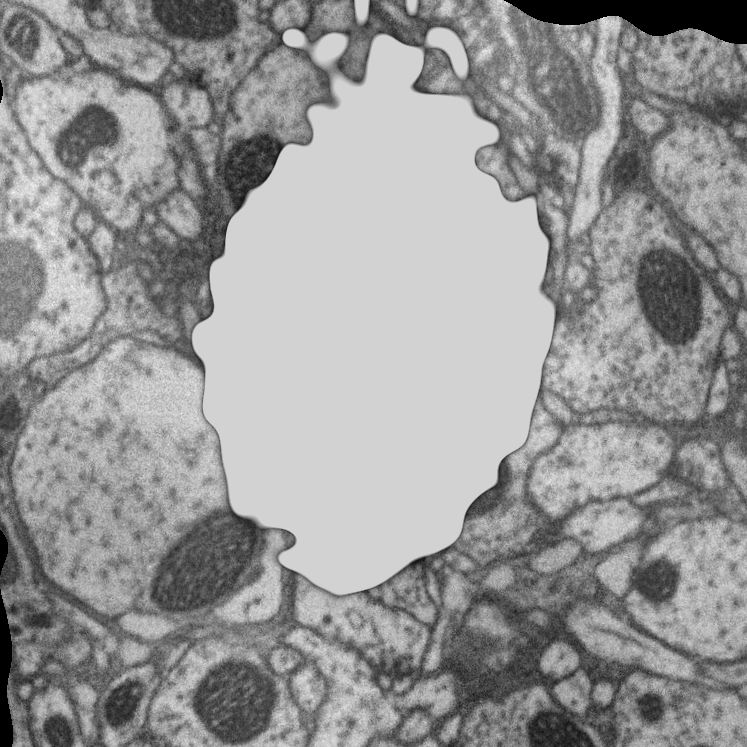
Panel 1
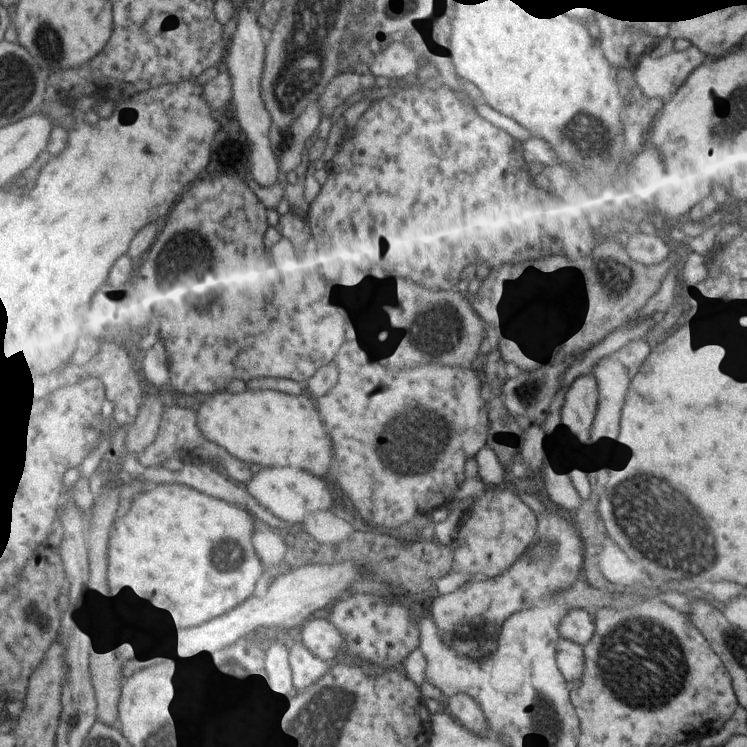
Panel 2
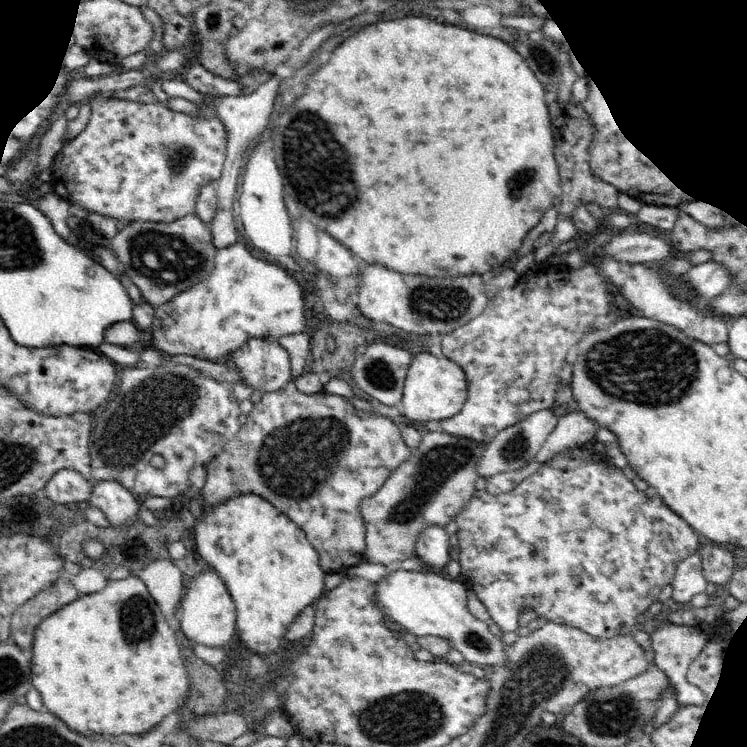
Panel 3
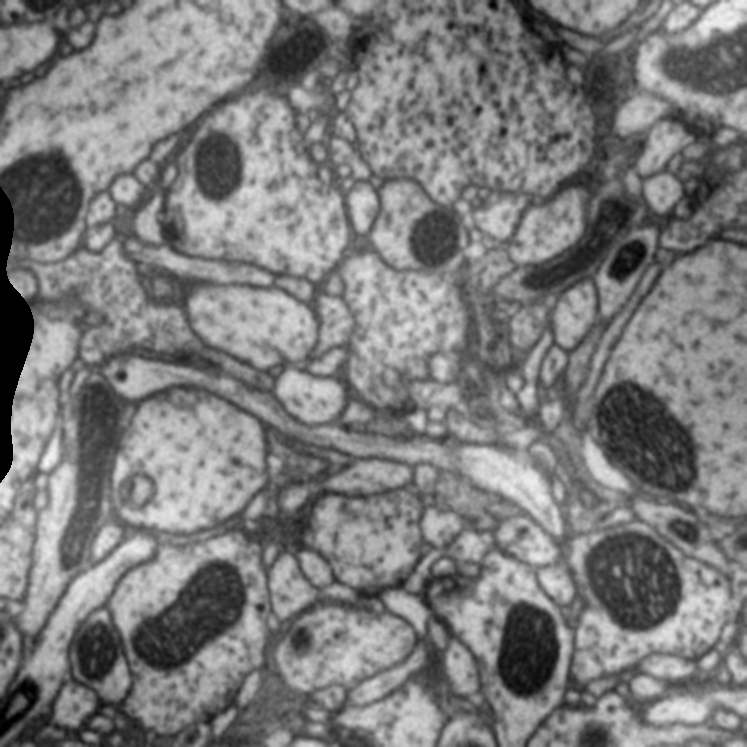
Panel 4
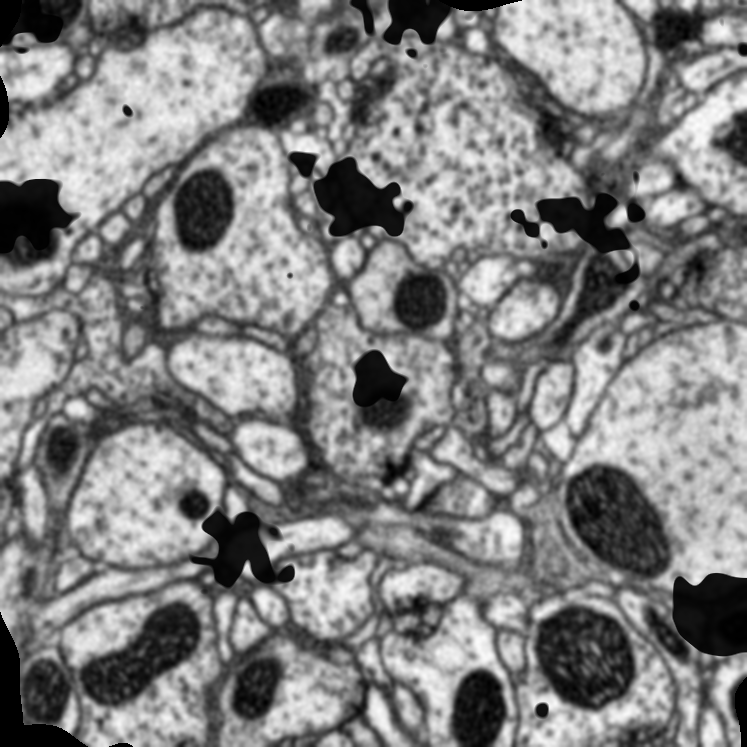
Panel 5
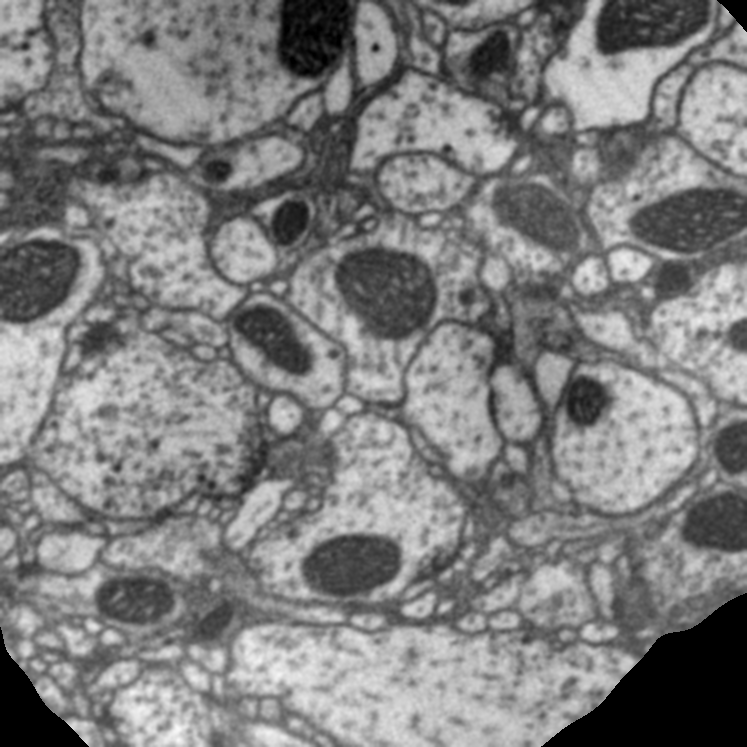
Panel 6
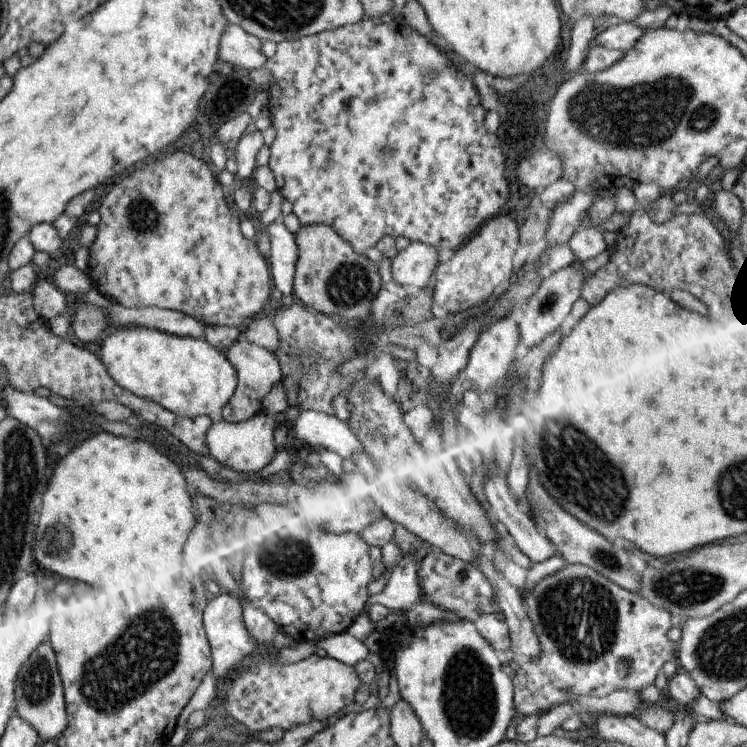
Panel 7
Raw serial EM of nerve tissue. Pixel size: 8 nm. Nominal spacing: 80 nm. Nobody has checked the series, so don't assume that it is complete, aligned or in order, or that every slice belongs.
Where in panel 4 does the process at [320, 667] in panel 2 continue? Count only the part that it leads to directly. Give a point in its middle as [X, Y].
[290, 594]

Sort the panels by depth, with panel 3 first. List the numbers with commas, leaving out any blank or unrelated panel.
3, 6, 1, 2, 5, 4, 7

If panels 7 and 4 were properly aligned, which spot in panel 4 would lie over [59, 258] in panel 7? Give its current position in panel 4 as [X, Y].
[137, 209]

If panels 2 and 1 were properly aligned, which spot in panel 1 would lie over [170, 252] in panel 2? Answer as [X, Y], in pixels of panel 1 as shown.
[684, 273]

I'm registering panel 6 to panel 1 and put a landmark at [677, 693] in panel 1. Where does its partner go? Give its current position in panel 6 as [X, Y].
[687, 349]

